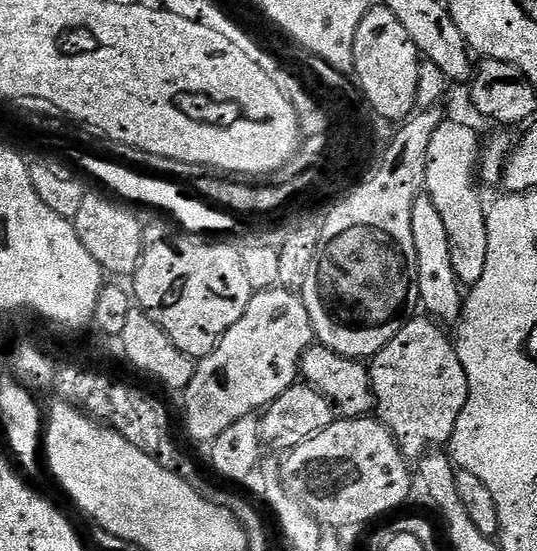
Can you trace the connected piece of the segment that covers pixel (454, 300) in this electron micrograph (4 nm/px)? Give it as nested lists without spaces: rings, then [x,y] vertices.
[[[427,194],[420,196],[413,210],[413,238],[417,242],[417,262],[419,263],[419,298],[422,307],[427,307],[426,315],[436,321],[458,321],[463,314],[465,292],[458,275],[454,272],[453,254],[445,223],[437,206]]]

